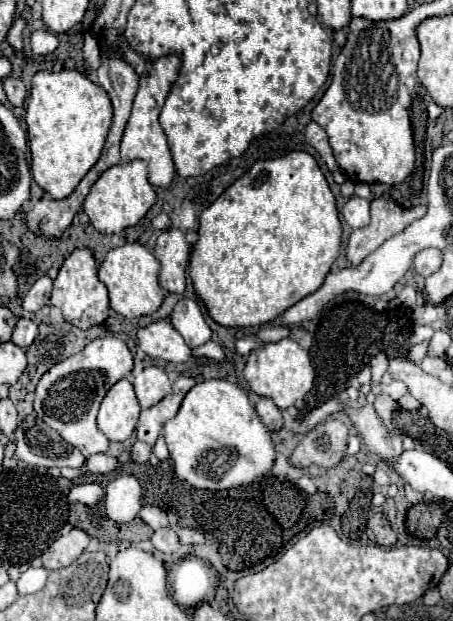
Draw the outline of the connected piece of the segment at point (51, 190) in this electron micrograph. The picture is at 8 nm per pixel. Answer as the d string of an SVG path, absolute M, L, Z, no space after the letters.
M61 70L37 72L33 76L31 98L25 114L31 148L31 174L53 200L67 198L99 160L111 118L111 102L105 90L93 84L85 74L77 70Z

